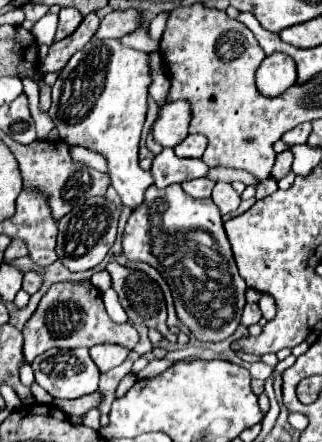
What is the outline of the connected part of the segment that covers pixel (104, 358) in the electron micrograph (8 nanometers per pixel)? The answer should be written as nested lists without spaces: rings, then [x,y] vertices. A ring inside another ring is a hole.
[[[108,344],[108,346],[94,346],[90,348],[90,356],[94,360],[94,364],[98,366],[100,372],[108,372],[110,368],[122,364],[128,356],[126,348],[118,348],[116,344]]]

